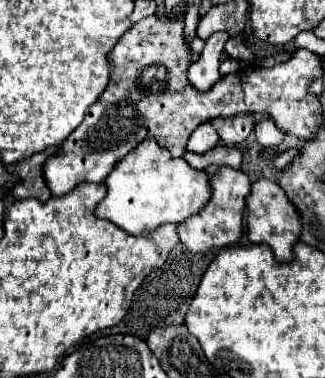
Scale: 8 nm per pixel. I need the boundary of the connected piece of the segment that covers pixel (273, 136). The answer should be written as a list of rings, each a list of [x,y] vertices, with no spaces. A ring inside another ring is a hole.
[[[264,114],[264,120],[254,126],[254,132],[256,132],[256,140],[262,146],[278,146],[282,142],[282,132],[274,126],[270,114]]]

